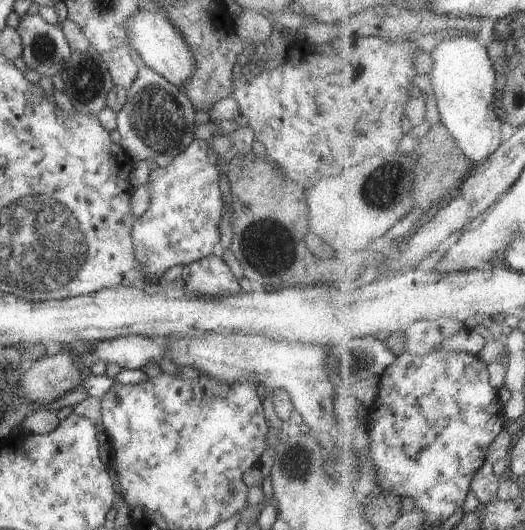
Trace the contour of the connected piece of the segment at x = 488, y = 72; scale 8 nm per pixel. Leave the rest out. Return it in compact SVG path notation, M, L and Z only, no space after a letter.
M444 33L435 36L438 41L430 53L433 66L428 75L439 121L445 124L463 152L477 165L485 162L502 145L505 121L496 112L500 102L495 90L496 70L485 39L473 40L468 35L448 37Z

